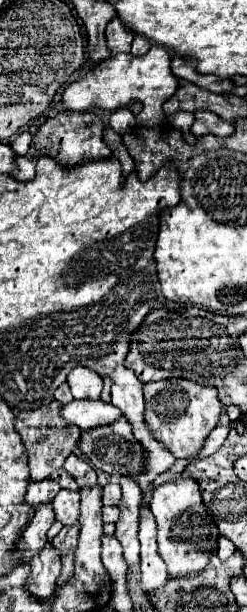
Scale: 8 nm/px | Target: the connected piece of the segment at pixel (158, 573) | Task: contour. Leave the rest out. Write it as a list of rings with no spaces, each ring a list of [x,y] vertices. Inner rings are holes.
[[[141,503],[139,511],[139,541],[141,541],[141,585],[143,591],[149,593],[167,581],[167,567],[157,551],[157,529],[153,513],[145,503]]]

